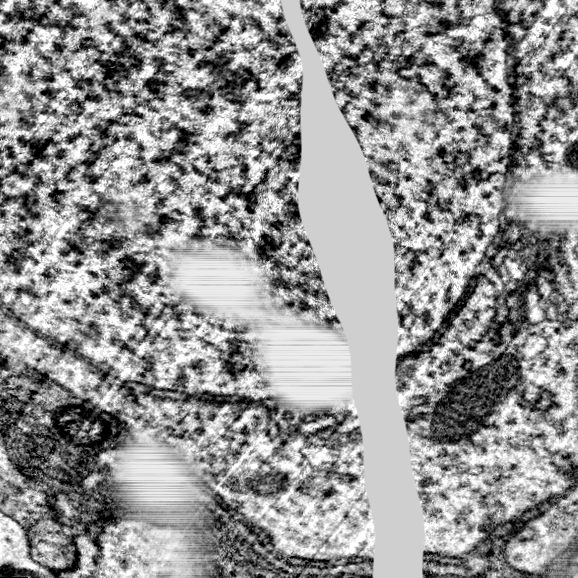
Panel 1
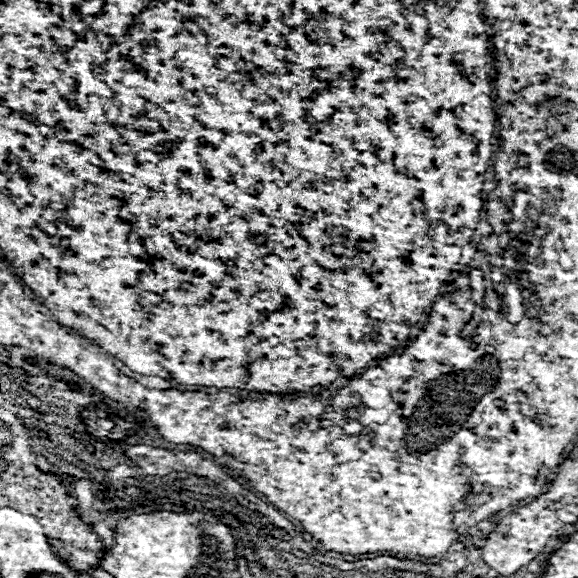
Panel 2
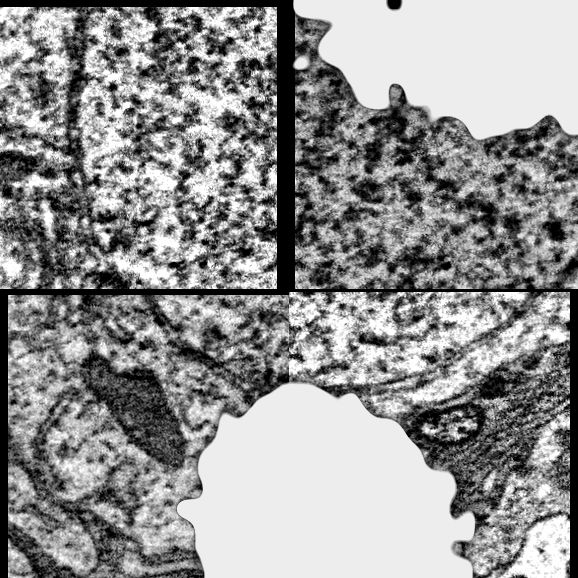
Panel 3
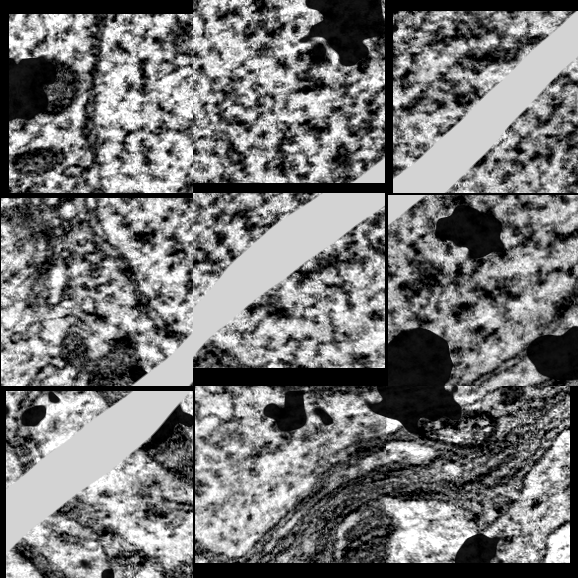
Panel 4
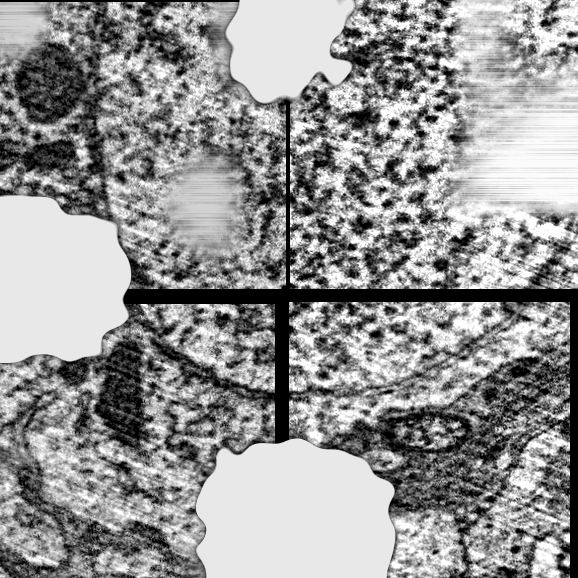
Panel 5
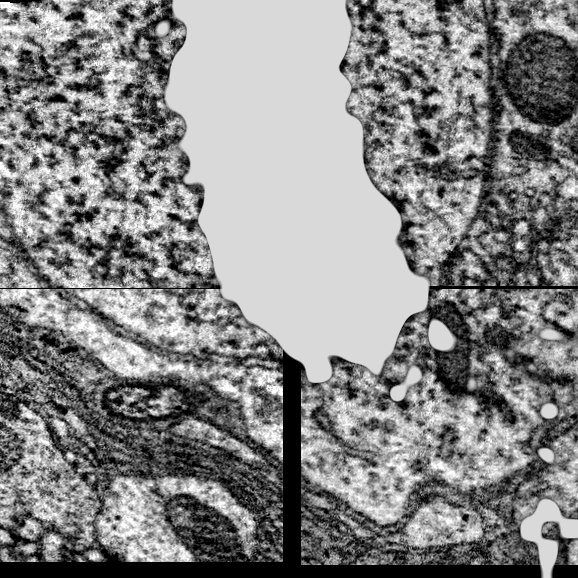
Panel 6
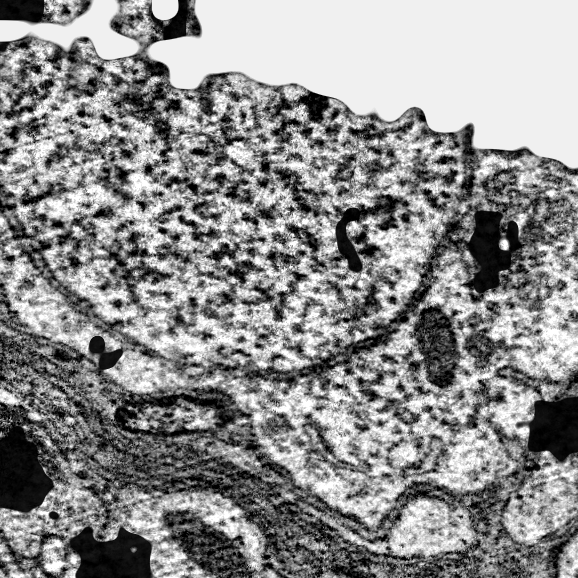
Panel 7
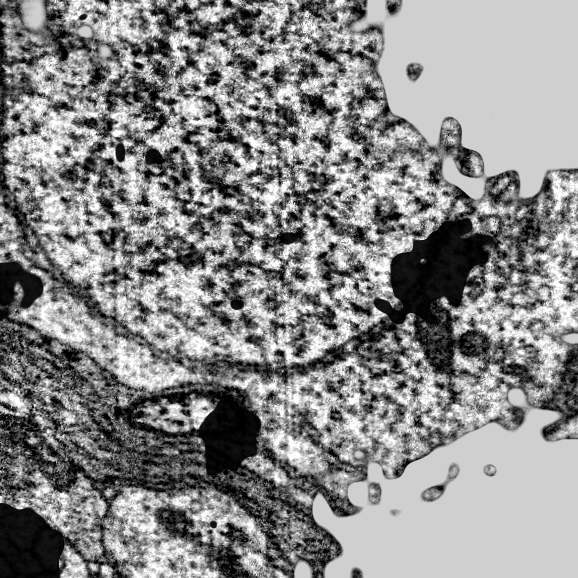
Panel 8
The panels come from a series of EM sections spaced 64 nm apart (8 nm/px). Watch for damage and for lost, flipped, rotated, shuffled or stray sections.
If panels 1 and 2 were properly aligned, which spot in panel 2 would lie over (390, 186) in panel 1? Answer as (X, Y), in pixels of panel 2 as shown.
(355, 192)

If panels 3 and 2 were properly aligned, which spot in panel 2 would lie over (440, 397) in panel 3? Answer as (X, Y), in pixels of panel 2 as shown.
(129, 394)

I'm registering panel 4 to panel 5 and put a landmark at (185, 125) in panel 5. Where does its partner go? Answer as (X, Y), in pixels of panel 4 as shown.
(184, 123)

